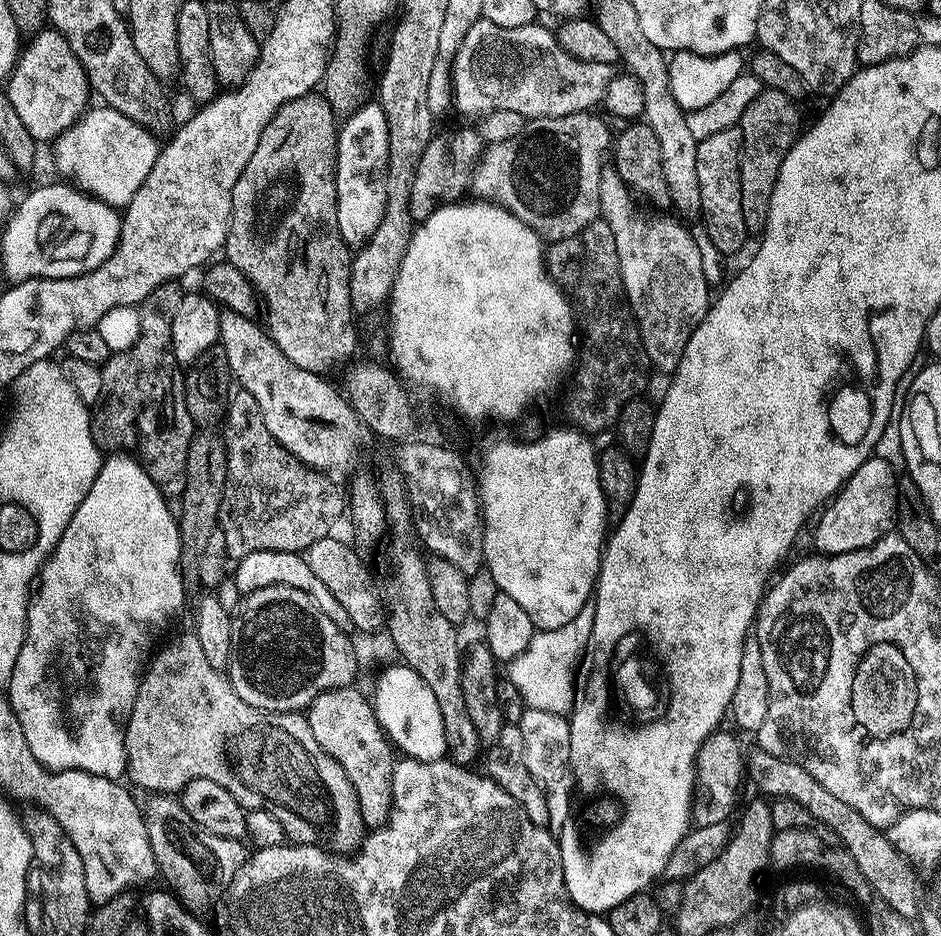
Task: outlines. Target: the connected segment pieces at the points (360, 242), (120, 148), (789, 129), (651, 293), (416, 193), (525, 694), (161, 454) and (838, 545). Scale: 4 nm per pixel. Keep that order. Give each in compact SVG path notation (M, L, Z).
M379 102L363 104L352 116L339 125L336 137L336 232L349 249L359 250L378 230L386 210L384 174L388 171L388 127L386 114Z
M107 106L99 107L89 107L76 123L56 137L56 168L64 175L61 177L65 181L71 182L80 191L87 192L103 204L111 204L113 208L120 210L130 202L130 198L134 198L138 186L146 182L146 174L150 174L158 153L157 137L141 124L135 124L130 118L126 118L126 114Z
M764 88L758 94L758 98L754 98L754 102L750 102L750 106L746 106L746 114L742 114L740 119L738 127L744 143L740 161L742 218L746 218L749 233L763 233L768 221L770 198L774 194L774 186L778 182L782 162L802 131L800 112L796 107L798 107L797 101L782 94L782 90Z
M606 166L600 171L600 216L614 230L614 246L618 246L618 262L622 270L622 282L628 295L632 312L639 326L643 349L649 363L667 374L675 373L684 353L690 334L702 322L710 307L710 285L706 274L702 274L702 254L696 245L697 237L691 236L675 215L643 216L632 201L633 189L624 183L619 170Z
M475 127L444 132L441 136L440 133L433 135L426 150L422 150L422 158L410 186L410 214L413 221L422 222L445 204L457 203L463 197L460 195L467 190L468 183L474 180L474 171L481 154L482 136Z
M594 607L583 608L566 626L558 626L558 630L533 631L530 646L526 646L518 658L507 661L508 680L527 707L550 710L559 716L568 716L573 711L578 700L576 667L580 664L580 655L589 651L593 626Z
M176 282L160 283L138 306L140 324L138 323L136 340L124 352L111 353L108 361L100 368L100 373L102 374L102 390L100 391L99 401L91 413L92 437L94 438L94 442L100 447L101 453L127 454L135 458L142 465L146 474L150 476L154 482L154 486L158 488L165 498L179 498L184 493L184 487L186 486L187 452L190 450L194 437L194 425L190 418L190 410L186 410L186 398L184 397L185 373L182 371L182 366L177 362L176 356L172 352L172 323L174 322L174 314L178 310L178 302L182 295L182 289L178 285L179 283Z
M880 454L869 456L862 466L858 466L858 470L854 470L852 477L832 497L819 516L816 533L812 536L817 553L837 556L850 550L862 550L878 542L893 531L898 519L898 472Z

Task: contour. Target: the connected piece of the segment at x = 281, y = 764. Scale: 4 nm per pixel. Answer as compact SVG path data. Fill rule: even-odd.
M195 634L180 636L177 640L172 640L160 653L149 659L146 667L143 669L138 686L138 694L134 698L134 706L129 712L127 721L124 725L124 745L128 751L128 767L126 769L127 779L132 779L140 788L152 792L148 794L180 794L184 791L184 785L189 780L198 778L210 778L210 782L218 782L218 786L225 788L233 798L245 809L261 808L274 818L278 818L285 837L294 844L312 844L315 848L323 848L324 851L333 854L352 854L364 843L366 829L362 822L362 810L358 806L358 798L354 794L354 786L350 778L346 778L346 770L322 746L318 746L314 734L308 725L307 715L300 712L267 712L261 708L250 706L250 702L242 702L238 694L232 688L232 683L228 681L224 672L216 672L210 662L206 662L206 654L202 651L202 645L199 644Z

